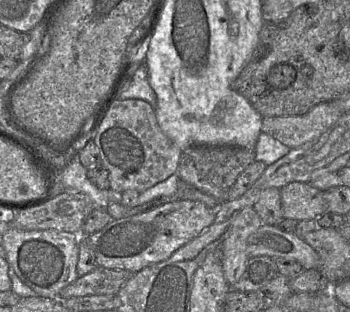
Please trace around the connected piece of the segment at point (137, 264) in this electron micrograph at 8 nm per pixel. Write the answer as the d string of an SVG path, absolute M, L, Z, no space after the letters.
M178 200L150 211L111 220L100 231L88 236L98 267L137 273L143 268L168 259L175 251L203 233L214 223L214 210L204 203Z

